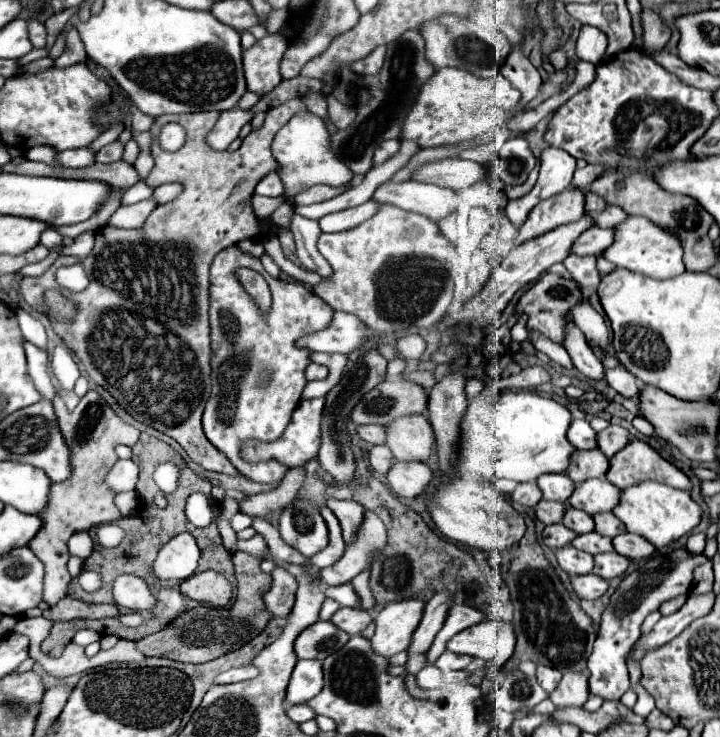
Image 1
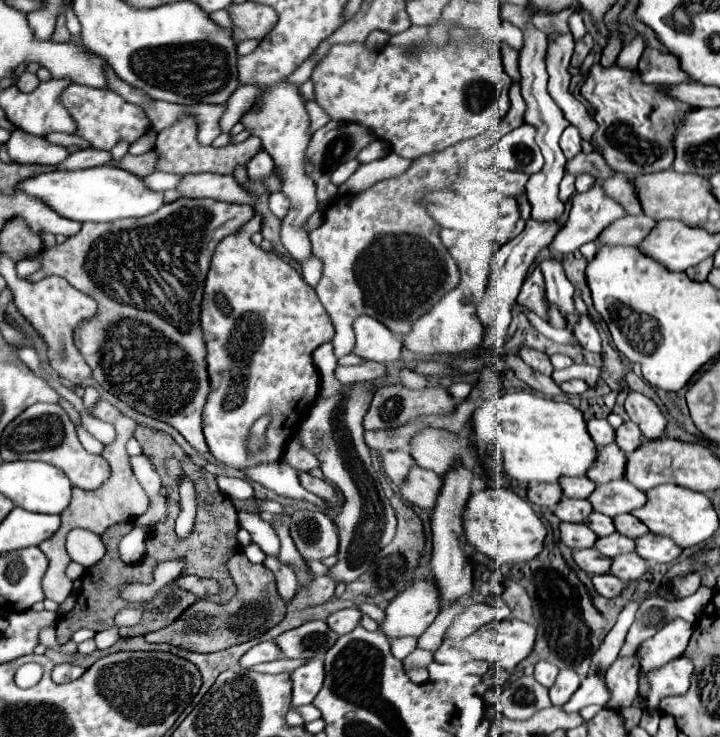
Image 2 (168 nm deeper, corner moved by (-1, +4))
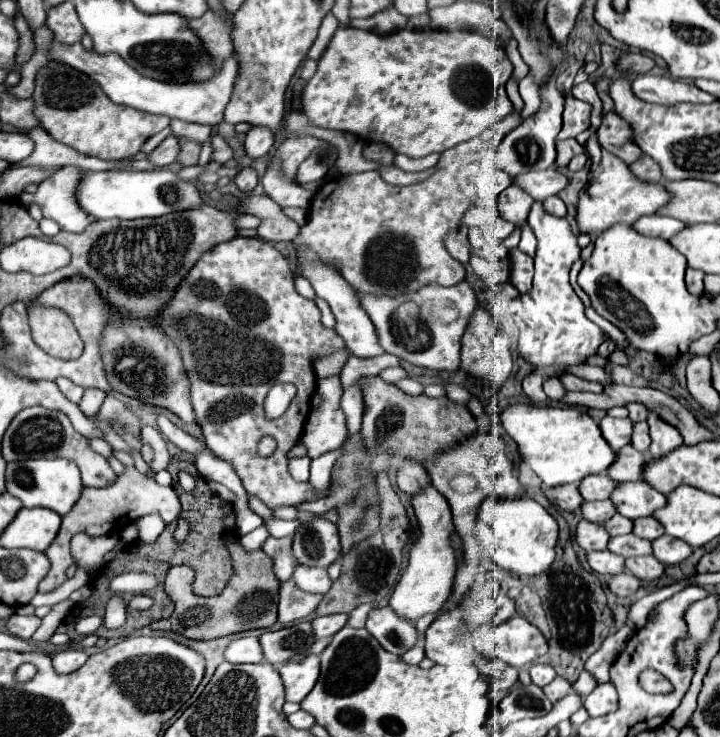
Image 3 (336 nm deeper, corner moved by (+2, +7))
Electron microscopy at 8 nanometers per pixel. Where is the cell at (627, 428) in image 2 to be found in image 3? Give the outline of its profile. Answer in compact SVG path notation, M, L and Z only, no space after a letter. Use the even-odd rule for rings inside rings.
M640 421L634 425L634 433L632 433L632 445L640 451L648 451L648 445L652 443L650 433L648 433L648 423Z

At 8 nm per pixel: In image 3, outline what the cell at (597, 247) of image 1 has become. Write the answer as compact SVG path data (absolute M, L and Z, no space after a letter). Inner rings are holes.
M648 215L640 217L640 221L634 223L636 231L648 237L660 237L660 239L672 239L672 235L680 233L680 229L686 229L686 225L678 219L664 217L664 215Z

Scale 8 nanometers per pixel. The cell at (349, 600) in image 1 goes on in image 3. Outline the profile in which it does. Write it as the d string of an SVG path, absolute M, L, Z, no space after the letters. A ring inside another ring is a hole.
M378 607L370 611L366 631L372 633L372 637L376 637L376 641L394 655L406 653L418 641L418 631L414 623L400 617L390 607Z

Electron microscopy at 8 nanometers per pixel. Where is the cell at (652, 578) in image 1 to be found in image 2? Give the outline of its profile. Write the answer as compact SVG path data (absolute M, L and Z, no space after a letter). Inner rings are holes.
M591 670L589 676L581 682L575 696L571 696L571 700L563 706L563 710L579 712L583 706L589 706L589 704L603 706L607 704L607 700L611 700L611 692L607 692L607 684L603 684L603 672Z

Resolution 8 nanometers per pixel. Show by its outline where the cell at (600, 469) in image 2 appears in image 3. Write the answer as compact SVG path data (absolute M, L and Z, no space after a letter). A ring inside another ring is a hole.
M626 445L624 449L618 451L618 459L616 463L608 469L608 475L612 479L620 481L638 481L644 475L644 467L650 461L648 453L642 453L638 449L634 449L632 445Z

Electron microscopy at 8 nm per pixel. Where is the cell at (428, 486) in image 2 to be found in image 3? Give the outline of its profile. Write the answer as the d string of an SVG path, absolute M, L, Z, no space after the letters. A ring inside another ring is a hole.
M428 485L424 491L420 491L416 497L412 497L414 515L418 519L420 537L412 545L408 555L408 567L404 569L400 581L396 583L394 593L390 595L390 607L406 617L408 621L416 621L426 613L438 613L444 609L448 597L452 595L454 575L456 575L456 551L452 545L448 545L448 537L452 537L452 513L448 501L442 497L440 491L436 491L432 485Z

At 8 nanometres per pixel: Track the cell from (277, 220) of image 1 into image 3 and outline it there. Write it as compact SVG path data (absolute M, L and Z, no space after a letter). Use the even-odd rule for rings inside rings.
M214 135L212 139L212 157L210 161L216 161L216 163L226 163L232 159L232 149L226 145L226 141L220 137L220 135Z

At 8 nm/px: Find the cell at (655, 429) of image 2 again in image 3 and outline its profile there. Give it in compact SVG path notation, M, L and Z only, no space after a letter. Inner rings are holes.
M648 413L648 425L650 425L650 437L652 437L652 445L650 445L648 453L652 459L664 457L672 449L676 449L684 443L680 433L676 433L676 429L672 429L672 425L666 425L664 421L660 421L660 417L656 417L656 413Z

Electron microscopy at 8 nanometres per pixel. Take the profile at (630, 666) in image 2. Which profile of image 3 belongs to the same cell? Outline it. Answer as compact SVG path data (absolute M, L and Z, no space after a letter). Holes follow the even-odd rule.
M612 683L598 685L584 701L584 707L590 717L602 717L606 713L612 713L618 705L618 693Z

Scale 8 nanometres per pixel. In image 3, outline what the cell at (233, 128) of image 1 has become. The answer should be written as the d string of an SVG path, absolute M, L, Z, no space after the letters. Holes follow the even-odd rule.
M178 119L170 121L170 129L174 135L178 135L182 139L196 141L196 143L206 143L210 139L210 133L212 133L212 127L208 127L208 125L186 123L186 121L178 121Z

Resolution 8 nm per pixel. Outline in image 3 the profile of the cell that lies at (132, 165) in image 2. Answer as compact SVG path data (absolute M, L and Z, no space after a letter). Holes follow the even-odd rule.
M170 135L148 155L148 159L156 167L166 167L166 165L172 165L176 161L178 153L180 153L180 143L178 143L178 139L174 135Z

